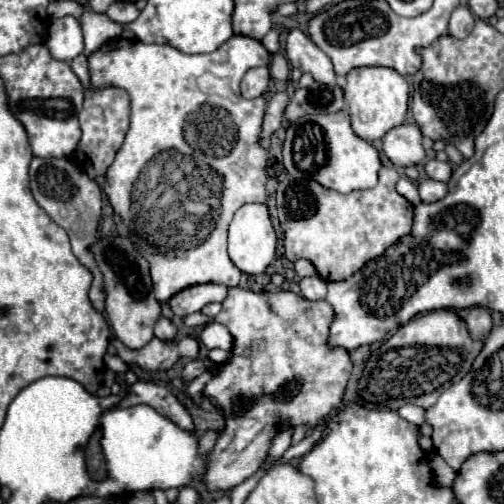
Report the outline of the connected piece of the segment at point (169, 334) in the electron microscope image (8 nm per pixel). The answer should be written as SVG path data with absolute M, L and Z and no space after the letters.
M161 317L161 319L155 323L155 337L161 339L161 341L175 341L175 337L177 337L177 327L175 327L169 319Z

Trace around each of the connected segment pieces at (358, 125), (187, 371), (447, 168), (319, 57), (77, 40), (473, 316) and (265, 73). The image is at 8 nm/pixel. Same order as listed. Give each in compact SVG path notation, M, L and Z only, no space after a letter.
M359 67L347 75L345 85L345 103L351 115L353 131L373 143L383 139L385 133L405 123L407 103L409 103L409 85L407 81L389 67Z
M195 359L195 361L189 361L189 363L185 365L181 377L183 377L183 381L193 381L193 379L199 377L203 371L205 371L203 361L201 361L201 359Z
M431 159L431 161L425 165L425 171L427 171L427 175L429 175L431 179L437 179L437 181L447 183L449 177L451 177L453 167L451 167L449 161L437 161L437 159Z
M291 29L287 33L285 43L287 59L293 67L299 67L303 73L311 73L319 83L337 83L333 65L329 57L299 29Z
M65 15L61 19L51 19L47 29L45 45L51 55L61 61L71 61L83 53L83 35L81 25L75 17Z
M471 307L465 321L467 321L467 327L469 327L471 339L483 339L493 327L491 313L485 307Z
M267 67L249 69L241 81L241 95L245 99L261 97L267 91L267 85L269 85L269 69Z

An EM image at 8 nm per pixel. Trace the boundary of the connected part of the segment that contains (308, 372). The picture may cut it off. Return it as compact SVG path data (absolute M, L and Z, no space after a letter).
M241 287L229 289L223 301L223 309L217 317L193 313L183 319L185 323L217 321L225 325L233 335L233 349L229 361L219 365L217 375L211 377L211 381L203 389L203 393L209 399L213 399L223 409L225 415L225 431L221 433L221 437L217 439L209 455L211 465L205 473L205 483L209 491L227 491L243 483L247 477L251 477L269 455L269 449L281 425L285 427L305 425L313 429L321 417L329 415L333 409L341 405L353 363L349 359L347 349L327 345L329 327L333 319L335 319L335 311L327 301L313 303L293 291L283 291L283 289L255 293Z

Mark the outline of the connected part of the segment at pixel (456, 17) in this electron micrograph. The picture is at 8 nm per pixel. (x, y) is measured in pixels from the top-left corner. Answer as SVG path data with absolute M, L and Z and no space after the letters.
M457 7L453 13L451 13L451 19L449 19L449 33L457 39L463 39L471 33L475 25L475 17L473 13L469 11L469 7Z

